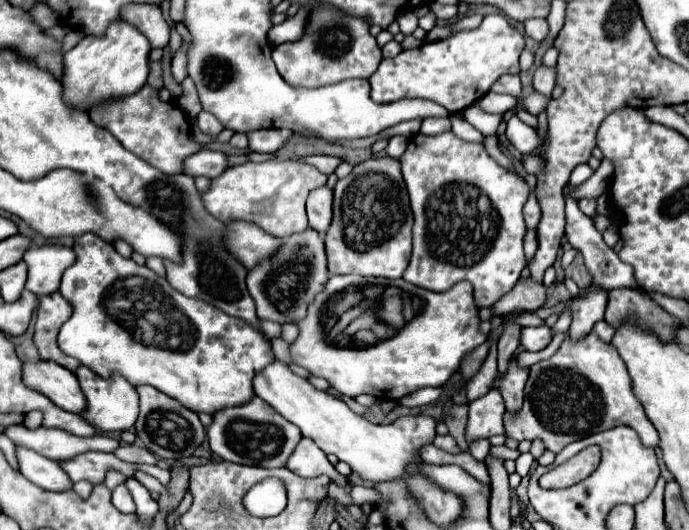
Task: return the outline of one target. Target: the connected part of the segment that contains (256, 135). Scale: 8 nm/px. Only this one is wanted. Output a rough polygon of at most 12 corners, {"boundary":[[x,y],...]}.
{"boundary":[[287,129],[245,135],[251,151],[273,153],[293,135]]}

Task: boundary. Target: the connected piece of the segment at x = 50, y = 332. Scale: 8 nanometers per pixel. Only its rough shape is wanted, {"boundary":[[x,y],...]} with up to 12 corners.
{"boundary":[[55,291],[39,297],[35,345],[41,359],[69,371],[79,361],[57,347],[61,325],[71,317],[71,303]]}

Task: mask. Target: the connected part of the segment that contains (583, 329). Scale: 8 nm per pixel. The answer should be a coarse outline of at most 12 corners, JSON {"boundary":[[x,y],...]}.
{"boundary":[[593,289],[581,299],[531,313],[544,320],[569,309],[569,339],[583,339],[603,319],[607,291]]}

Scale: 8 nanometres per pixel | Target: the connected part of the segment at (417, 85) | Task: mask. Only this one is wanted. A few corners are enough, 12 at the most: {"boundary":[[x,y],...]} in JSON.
{"boundary":[[503,15],[383,59],[371,99],[429,93],[449,113],[519,73]]}

